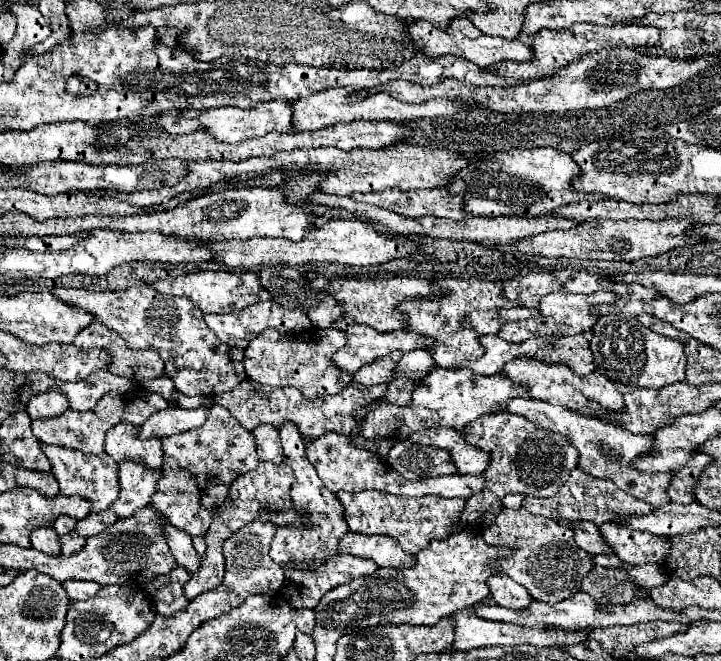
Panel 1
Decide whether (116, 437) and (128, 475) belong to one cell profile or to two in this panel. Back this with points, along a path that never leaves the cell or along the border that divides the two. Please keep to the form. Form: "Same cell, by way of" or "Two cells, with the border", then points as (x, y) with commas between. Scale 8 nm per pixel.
Two cells, with the border (118, 465), (121, 464), (121, 462), (135, 462), (135, 464), (144, 464), (149, 468), (160, 469)

